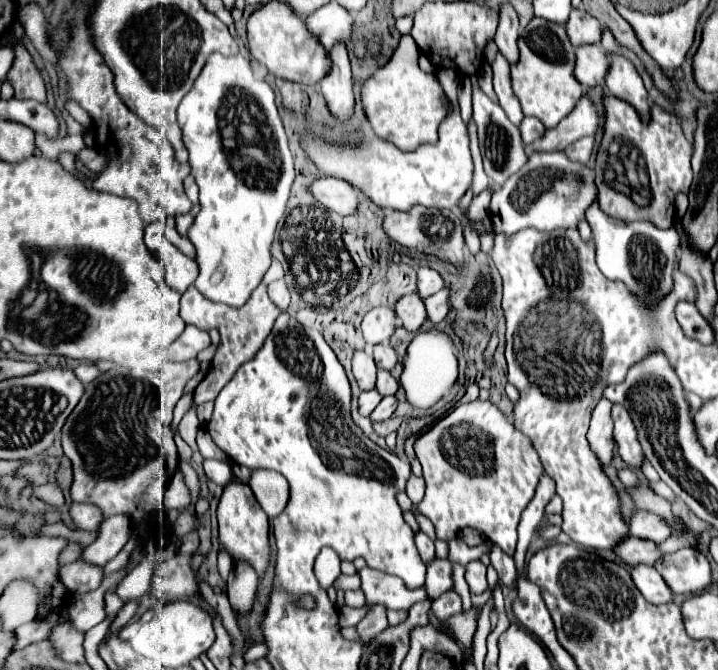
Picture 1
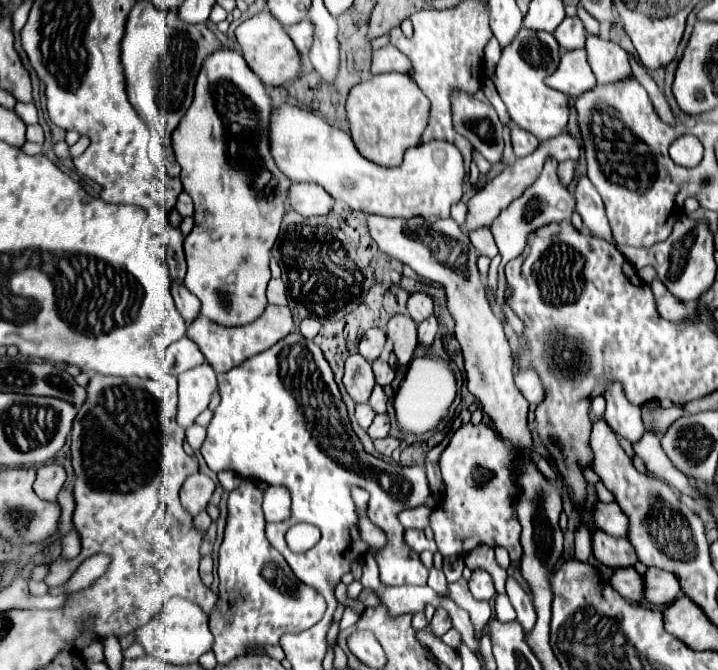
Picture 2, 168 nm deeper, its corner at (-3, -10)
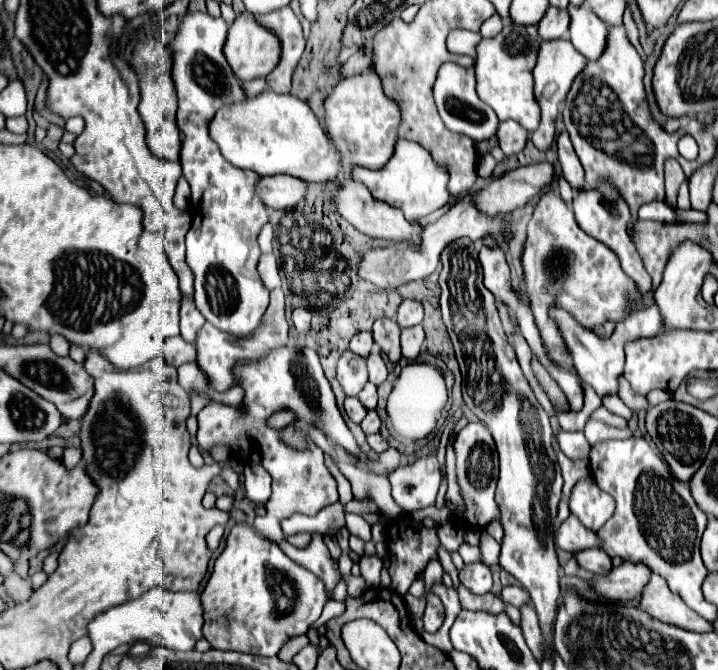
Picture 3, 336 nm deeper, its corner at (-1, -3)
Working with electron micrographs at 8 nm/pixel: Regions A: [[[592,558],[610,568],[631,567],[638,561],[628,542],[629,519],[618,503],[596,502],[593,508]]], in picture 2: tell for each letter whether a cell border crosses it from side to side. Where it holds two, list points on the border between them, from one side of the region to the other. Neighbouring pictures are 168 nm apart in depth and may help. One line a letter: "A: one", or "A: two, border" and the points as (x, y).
A: two, border (593, 528), (597, 527), (613, 536), (626, 538)

